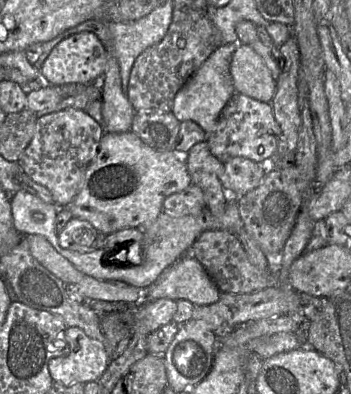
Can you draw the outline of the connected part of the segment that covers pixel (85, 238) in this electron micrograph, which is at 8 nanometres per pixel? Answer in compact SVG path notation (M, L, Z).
M72 218L58 234L61 247L73 251L90 252L104 248L106 235L98 232L87 220Z

